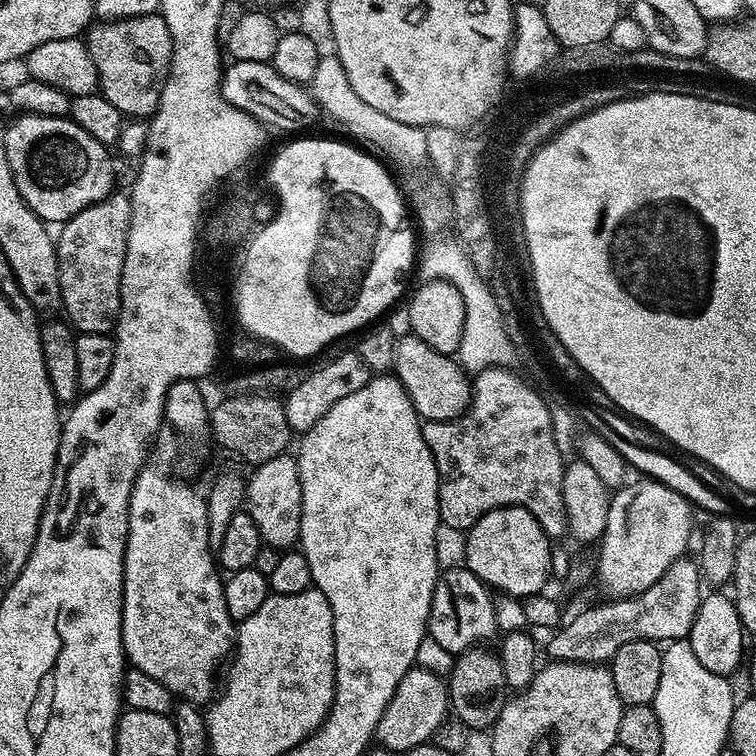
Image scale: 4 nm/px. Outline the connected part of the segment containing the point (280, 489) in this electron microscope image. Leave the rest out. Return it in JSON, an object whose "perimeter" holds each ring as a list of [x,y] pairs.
{"perimeter":[[[295,455],[270,458],[251,472],[246,480],[246,511],[254,518],[261,541],[270,548],[291,549],[299,541],[302,526],[302,486]]]}

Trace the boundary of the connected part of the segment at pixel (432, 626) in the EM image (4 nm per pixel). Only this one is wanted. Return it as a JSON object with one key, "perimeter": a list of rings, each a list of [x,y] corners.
{"perimeter":[[[460,566],[460,569],[447,567],[436,582],[428,619],[429,637],[448,653],[459,656],[497,635],[499,629],[494,606],[495,599],[488,586],[467,566]]]}

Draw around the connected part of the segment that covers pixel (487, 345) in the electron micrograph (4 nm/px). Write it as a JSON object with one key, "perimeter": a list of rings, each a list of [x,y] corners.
{"perimeter":[[[459,247],[440,248],[437,252],[428,252],[423,256],[424,253],[418,260],[421,281],[442,280],[455,286],[458,294],[462,294],[464,325],[460,345],[455,353],[460,367],[469,374],[487,368],[512,368],[514,362],[517,363],[518,357],[506,334],[502,310],[498,310],[498,302],[492,289],[488,287],[488,281],[474,270],[474,266]]]}

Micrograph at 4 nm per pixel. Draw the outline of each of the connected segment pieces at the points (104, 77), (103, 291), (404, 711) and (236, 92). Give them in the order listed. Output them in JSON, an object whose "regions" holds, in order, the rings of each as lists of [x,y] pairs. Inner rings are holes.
{"regions":[[[[153,14],[97,23],[87,33],[86,43],[100,75],[98,88],[102,95],[125,117],[151,118],[172,61],[172,39],[163,16]]],[[[120,190],[94,206],[86,206],[65,220],[56,241],[60,267],[60,303],[67,323],[77,333],[109,335],[120,316],[120,283],[126,258],[126,242],[132,221],[132,202]]],[[[414,666],[398,682],[398,690],[394,690],[394,698],[386,706],[386,714],[376,727],[375,743],[396,754],[403,754],[419,744],[427,744],[443,728],[450,716],[449,685],[445,677],[438,672]]],[[[232,60],[229,65],[229,68],[227,65],[223,69],[220,77],[220,92],[226,102],[230,102],[230,106],[250,114],[269,129],[281,128],[284,132],[296,132],[292,134],[303,133],[300,132],[303,128],[308,128],[315,122],[318,105],[312,99],[311,92],[282,78],[272,63]]]]}

